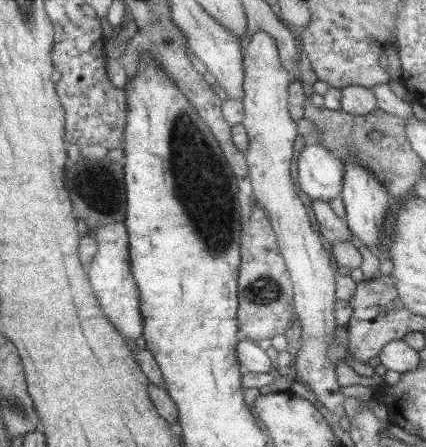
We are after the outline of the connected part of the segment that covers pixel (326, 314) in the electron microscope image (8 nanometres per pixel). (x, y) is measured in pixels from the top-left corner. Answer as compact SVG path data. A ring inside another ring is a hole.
M257 30L251 34L247 47L245 47L242 66L244 69L242 81L244 96L241 103L244 116L240 124L245 128L248 140L247 152L244 153L244 157L247 174L251 181L252 199L266 213L270 226L275 232L280 254L283 256L284 264L290 275L294 313L296 319L299 320L299 325L301 325L298 338L299 347L293 356L296 377L299 381L304 381L306 388L309 388L316 399L331 413L334 413L337 418L341 418L344 416L342 404L344 397L339 392L340 386L335 378L335 367L328 358L328 347L330 347L330 339L334 335L333 330L336 325L334 318L335 271L329 264L331 263L329 253L323 249L317 233L311 230L305 205L299 201L297 194L295 194L293 181L290 177L291 173L289 173L291 159L293 159L293 140L298 135L295 130L295 121L290 118L288 112L287 88L291 77L281 65L276 39L273 39L266 31Z

